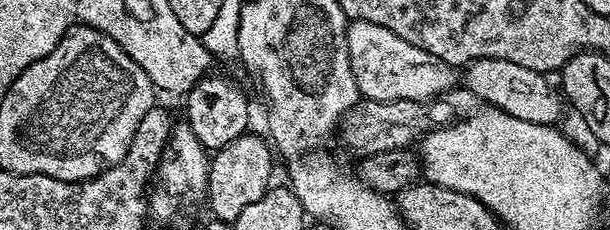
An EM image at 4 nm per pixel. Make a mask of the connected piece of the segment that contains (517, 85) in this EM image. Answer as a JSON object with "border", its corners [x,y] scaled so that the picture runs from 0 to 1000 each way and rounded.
{"border":[[[818,248],[780,257],[759,309],[761,378],[779,404],[790,452],[816,465],[838,509],[851,509],[851,526],[870,526],[880,543],[905,552],[921,530],[923,430],[910,378],[907,400],[905,370],[893,343],[898,339],[885,309],[857,300],[857,283],[844,283],[844,265],[825,265]]]}

